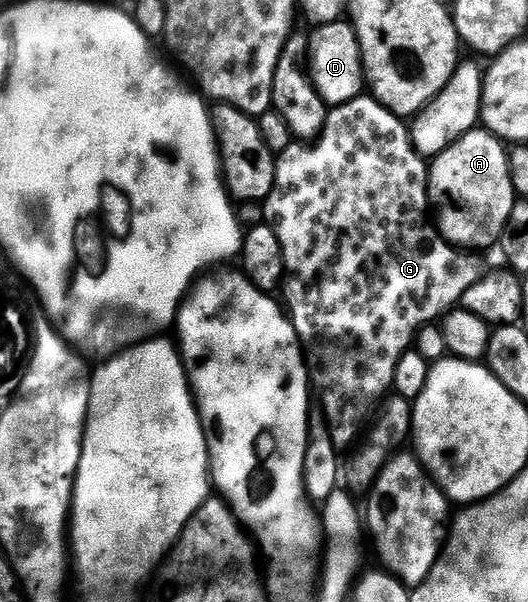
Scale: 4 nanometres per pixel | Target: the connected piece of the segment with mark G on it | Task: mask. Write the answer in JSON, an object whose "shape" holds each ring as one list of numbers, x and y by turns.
{"shape":[[360,97,342,103,340,107,328,110,327,120,323,126,323,134,310,145,303,141,292,141,285,153,277,156,275,161,275,180,273,189,267,199,262,200,262,218,267,226,277,233,277,241,281,241,281,253,285,257,285,274,281,288,282,302,285,310,299,334,299,342,303,344,303,353,309,368,309,378,317,405,324,411,329,437,339,453,345,452,346,447,356,446,355,438,367,419,371,410,376,410,377,404,392,390,397,373,397,361,405,352,412,350,415,335,427,323,442,320,448,311,462,304,463,294,481,278,478,254,468,253,455,244,450,243,433,222,431,198,427,192,427,172,429,163,424,156,417,153,411,144,411,132,406,122,399,120,400,116,390,107,381,105,378,98]]}

